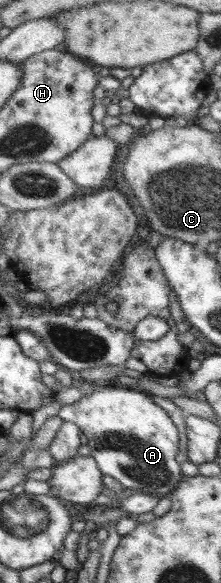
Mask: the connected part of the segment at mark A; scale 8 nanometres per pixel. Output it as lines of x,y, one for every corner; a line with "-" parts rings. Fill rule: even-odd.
107,384
73,404
62,404
58,417
75,423
88,439
91,457
104,475
111,475
128,492
169,495
184,478
177,462
177,427
166,411
151,401
149,394
136,388

